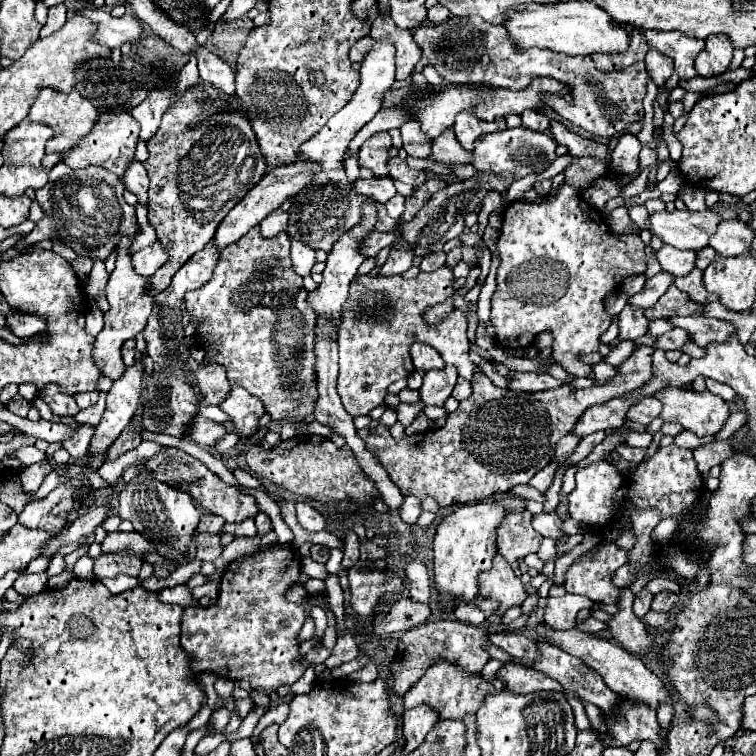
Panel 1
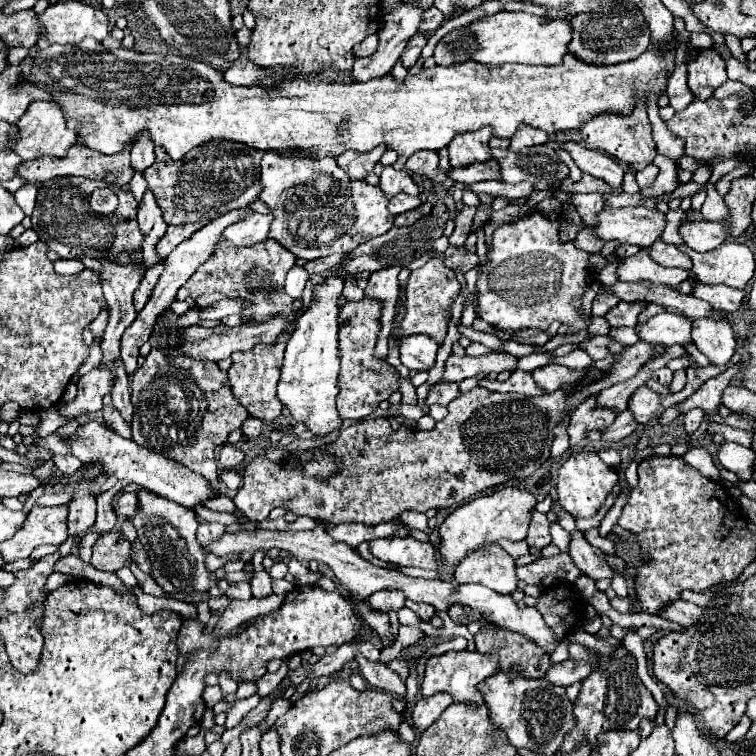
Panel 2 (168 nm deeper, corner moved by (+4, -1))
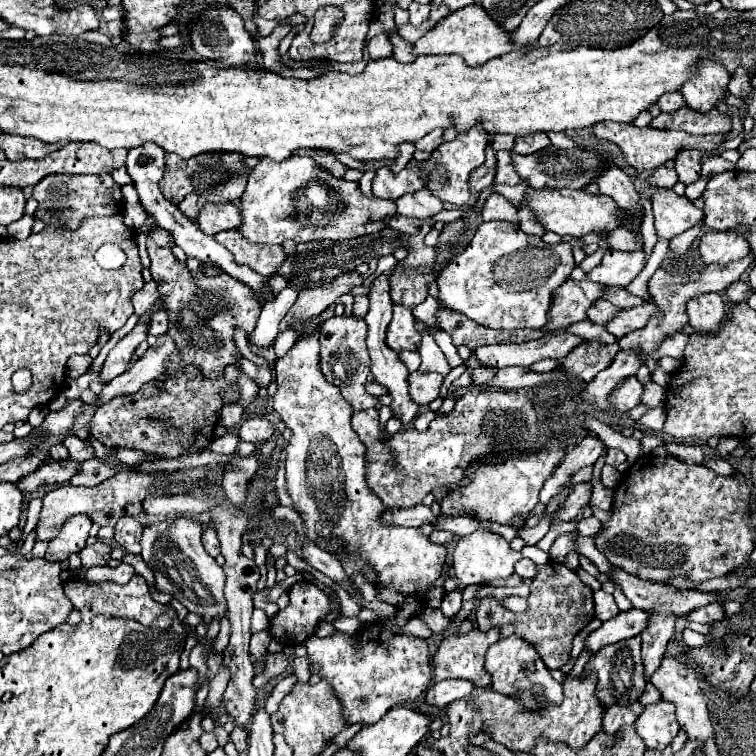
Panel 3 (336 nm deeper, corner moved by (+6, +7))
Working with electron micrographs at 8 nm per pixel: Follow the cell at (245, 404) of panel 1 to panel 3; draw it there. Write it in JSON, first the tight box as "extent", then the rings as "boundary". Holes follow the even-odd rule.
{"extent":[238,417,274,443],"boundary":[[[248,417],[242,421],[238,435],[242,441],[250,441],[250,443],[262,443],[266,439],[270,439],[274,435],[274,427],[268,419],[264,417]]]}

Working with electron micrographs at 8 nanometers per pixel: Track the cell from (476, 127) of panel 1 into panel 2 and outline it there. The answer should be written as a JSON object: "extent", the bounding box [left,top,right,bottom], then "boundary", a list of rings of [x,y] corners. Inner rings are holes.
{"extent":[448,131,490,167],"boundary":[[[482,131],[474,133],[462,133],[452,139],[448,145],[450,151],[450,165],[452,167],[468,167],[470,163],[484,163],[490,159],[490,149],[488,149],[488,135],[484,137]]]}

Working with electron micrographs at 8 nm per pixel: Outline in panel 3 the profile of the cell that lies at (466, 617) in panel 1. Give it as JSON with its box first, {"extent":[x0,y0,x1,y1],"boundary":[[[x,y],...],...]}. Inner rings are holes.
{"extent":[440,589,462,617],"boundary":[[[454,589],[454,591],[448,591],[448,593],[444,595],[444,601],[442,601],[440,611],[442,611],[446,617],[452,617],[454,613],[458,613],[460,605],[462,605],[462,593],[460,593],[460,589]]]}

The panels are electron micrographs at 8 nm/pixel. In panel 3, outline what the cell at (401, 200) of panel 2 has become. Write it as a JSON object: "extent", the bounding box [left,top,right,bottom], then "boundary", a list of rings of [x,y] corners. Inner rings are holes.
{"extent":[396,187,444,219],"boundary":[[[422,187],[416,193],[408,193],[408,195],[402,195],[400,199],[396,199],[396,207],[398,207],[400,215],[418,217],[418,219],[434,217],[438,211],[444,209],[442,201],[436,195],[432,195],[426,187]]]}

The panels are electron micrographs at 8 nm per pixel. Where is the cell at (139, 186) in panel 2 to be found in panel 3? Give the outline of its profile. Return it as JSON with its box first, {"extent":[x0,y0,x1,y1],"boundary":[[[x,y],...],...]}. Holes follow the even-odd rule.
{"extent":[121,184,147,234],"boundary":[[[133,184],[125,185],[121,189],[124,195],[124,223],[135,232],[134,234],[137,234],[147,218],[147,213],[139,202],[139,196]]]}

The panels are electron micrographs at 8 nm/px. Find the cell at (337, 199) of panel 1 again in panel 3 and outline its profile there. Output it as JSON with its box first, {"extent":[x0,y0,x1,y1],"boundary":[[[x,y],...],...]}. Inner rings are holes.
{"extent":[240,157,396,245],"boundary":[[[260,157],[260,163],[248,175],[246,191],[242,193],[244,225],[240,233],[252,243],[282,245],[284,241],[308,243],[316,239],[348,239],[380,233],[392,215],[396,205],[390,199],[376,195],[366,197],[358,181],[346,181],[332,177],[324,167],[316,165],[312,157],[292,157],[276,163],[268,157]]]}

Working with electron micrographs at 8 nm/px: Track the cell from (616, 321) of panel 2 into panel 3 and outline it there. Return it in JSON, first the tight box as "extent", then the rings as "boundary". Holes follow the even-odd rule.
{"extent":[588,299,622,325],"boundary":[[[600,299],[600,303],[596,303],[596,307],[592,307],[592,311],[588,313],[588,319],[596,325],[606,325],[608,321],[612,321],[622,309],[612,305],[610,301],[606,299]]]}

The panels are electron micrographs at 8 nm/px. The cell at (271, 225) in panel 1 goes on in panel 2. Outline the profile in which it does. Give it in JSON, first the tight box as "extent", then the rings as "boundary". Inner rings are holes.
{"extent":[224,213,272,245],"boundary":[[[252,213],[246,219],[240,219],[226,227],[224,239],[232,241],[234,245],[254,245],[260,241],[268,239],[268,229],[272,223],[272,215],[262,215],[262,213]]]}

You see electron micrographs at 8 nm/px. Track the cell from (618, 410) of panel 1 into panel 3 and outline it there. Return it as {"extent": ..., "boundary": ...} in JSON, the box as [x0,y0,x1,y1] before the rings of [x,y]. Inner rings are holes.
{"extent":[618,253,752,363],"boundary":[[[752,253],[736,263],[728,263],[728,265],[720,265],[720,267],[706,267],[704,271],[694,271],[694,273],[672,273],[664,267],[660,267],[648,281],[648,291],[654,297],[656,305],[660,307],[660,315],[656,315],[656,319],[652,323],[648,323],[648,327],[642,327],[640,331],[632,331],[632,335],[626,335],[618,341],[618,345],[622,349],[636,349],[642,363],[646,363],[646,359],[650,355],[656,353],[656,349],[660,347],[660,343],[668,337],[674,335],[678,331],[682,331],[682,327],[688,323],[686,317],[686,303],[704,295],[704,293],[720,293],[724,291],[730,283],[738,281],[740,275],[748,269],[748,265],[752,263]]]}

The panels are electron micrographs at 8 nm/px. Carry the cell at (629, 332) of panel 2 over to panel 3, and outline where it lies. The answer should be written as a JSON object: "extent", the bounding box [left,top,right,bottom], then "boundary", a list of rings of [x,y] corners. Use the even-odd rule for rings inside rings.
{"extent":[570,321,608,343],"boundary":[[[580,321],[580,323],[574,323],[572,327],[570,327],[570,331],[574,333],[574,335],[578,335],[578,337],[584,337],[584,339],[588,339],[588,341],[606,341],[608,343],[608,331],[606,331],[606,327],[602,327],[602,325],[594,325],[592,321]]]}

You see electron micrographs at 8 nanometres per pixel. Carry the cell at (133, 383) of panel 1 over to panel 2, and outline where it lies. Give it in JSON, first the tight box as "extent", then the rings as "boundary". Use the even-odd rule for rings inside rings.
{"extent":[68,465,100,537],"boundary":[[[84,465],[80,473],[82,479],[76,485],[76,499],[68,505],[68,537],[84,535],[96,521],[96,499],[90,495],[90,491],[94,487],[94,479],[100,475],[100,467]]]}

